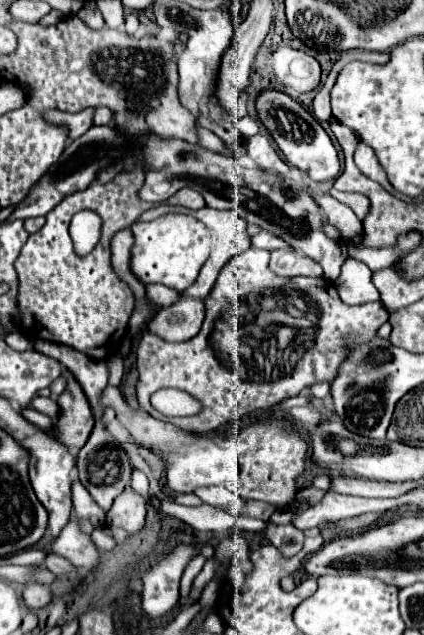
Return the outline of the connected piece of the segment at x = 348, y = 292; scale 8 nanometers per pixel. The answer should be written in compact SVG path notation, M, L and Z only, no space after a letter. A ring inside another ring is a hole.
M348 257L341 266L339 279L335 281L339 297L345 303L353 303L353 305L379 301L381 295L373 285L371 277L373 273L364 263Z

